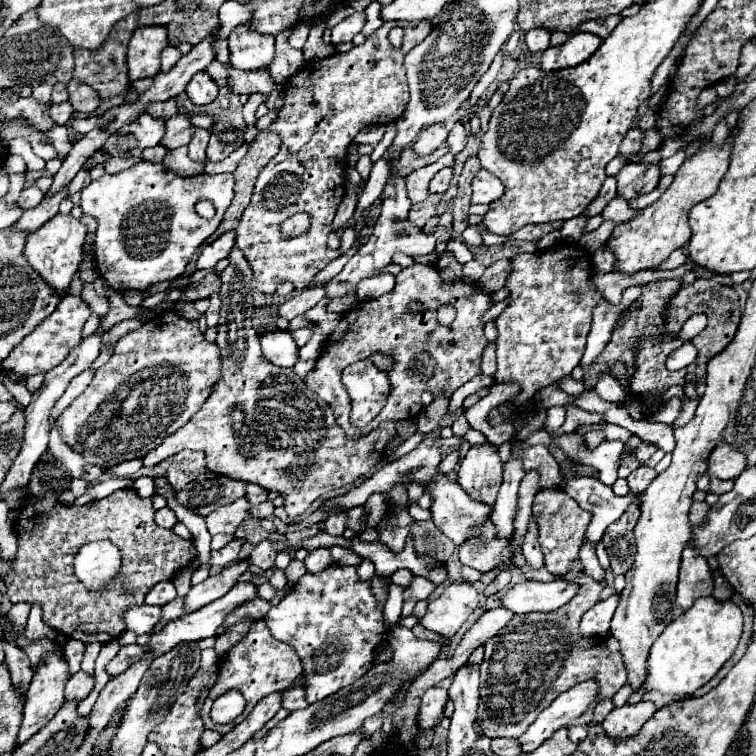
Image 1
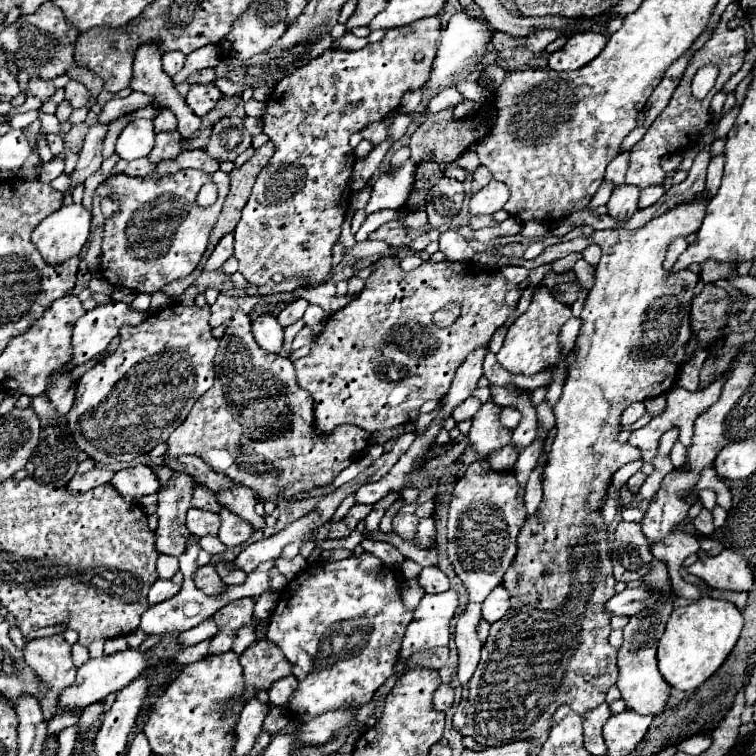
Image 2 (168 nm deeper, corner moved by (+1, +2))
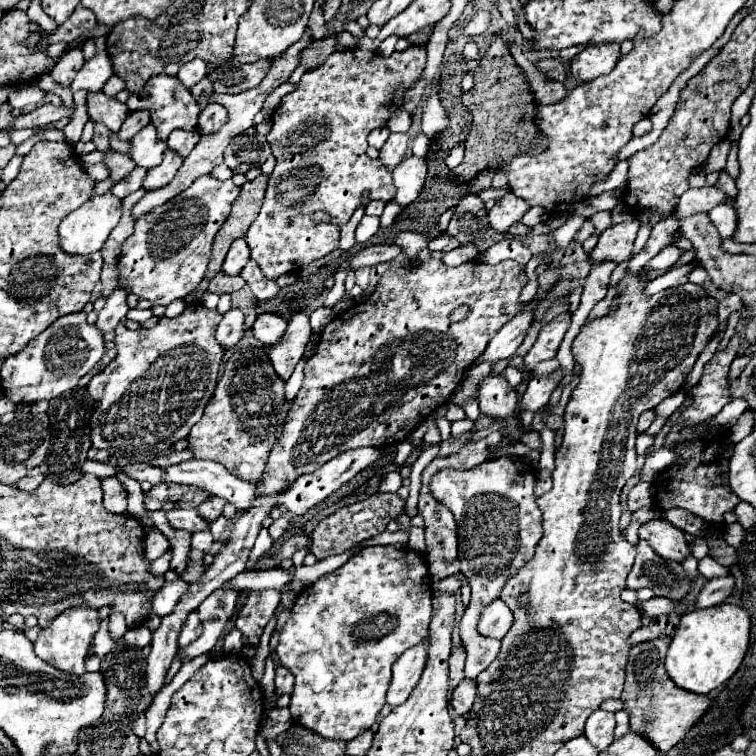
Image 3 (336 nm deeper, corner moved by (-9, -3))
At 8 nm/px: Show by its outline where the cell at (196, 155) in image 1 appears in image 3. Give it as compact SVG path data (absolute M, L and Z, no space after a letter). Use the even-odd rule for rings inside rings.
M156 74L152 76L146 86L142 88L144 94L138 96L130 96L126 106L130 110L140 110L146 108L150 112L152 124L158 130L158 138L166 140L170 130L174 128L184 128L184 130L196 130L196 122L198 122L198 114L200 114L200 106L196 104L194 96L190 94L190 90L186 86L182 86L182 82L178 78L172 78L168 74Z

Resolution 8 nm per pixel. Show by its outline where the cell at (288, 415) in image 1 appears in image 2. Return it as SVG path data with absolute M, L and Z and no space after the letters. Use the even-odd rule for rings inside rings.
M240 309L228 321L226 335L220 339L220 347L214 357L214 371L218 373L210 391L206 391L188 413L186 421L176 427L168 439L168 455L178 457L182 453L196 455L206 461L216 473L226 475L230 481L246 485L258 493L260 499L284 499L330 485L332 479L358 459L362 445L358 447L358 427L340 425L330 435L318 435L314 429L312 397L296 385L294 365L282 355L270 355L260 349L250 329L250 317Z

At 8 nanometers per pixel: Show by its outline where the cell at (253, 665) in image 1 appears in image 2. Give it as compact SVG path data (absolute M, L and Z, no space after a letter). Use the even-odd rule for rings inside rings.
M268 639L252 643L242 655L240 665L244 669L246 693L242 701L254 699L254 689L268 689L276 679L292 673L292 665L288 665L282 651Z

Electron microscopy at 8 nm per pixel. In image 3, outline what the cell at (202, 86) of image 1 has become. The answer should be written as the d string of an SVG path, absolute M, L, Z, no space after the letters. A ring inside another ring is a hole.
M212 102L212 104L208 104L208 106L200 112L200 116L198 116L198 130L200 130L202 134L212 134L214 130L218 130L218 128L226 122L226 118L228 118L226 108Z

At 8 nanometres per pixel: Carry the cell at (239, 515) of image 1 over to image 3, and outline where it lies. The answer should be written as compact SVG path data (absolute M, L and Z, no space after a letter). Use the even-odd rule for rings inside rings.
M178 508L178 510L170 510L168 512L168 522L172 528L176 530L188 530L190 534L202 532L202 530L210 530L210 522L204 520L196 508Z

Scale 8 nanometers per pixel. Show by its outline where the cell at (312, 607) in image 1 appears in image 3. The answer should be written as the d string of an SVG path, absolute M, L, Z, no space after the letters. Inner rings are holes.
M364 548L338 570L324 574L314 584L306 586L296 598L290 620L284 624L276 646L280 664L296 678L288 706L292 720L324 738L346 742L370 730L386 704L386 692L392 682L392 664L428 634L430 616L432 590L428 566L422 562L422 554L410 548Z

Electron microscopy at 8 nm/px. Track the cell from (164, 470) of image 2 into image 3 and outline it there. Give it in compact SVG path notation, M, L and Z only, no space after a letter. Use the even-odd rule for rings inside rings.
M132 464L122 468L130 478L138 482L150 482L150 484L160 484L164 478L164 468L152 466L152 464Z

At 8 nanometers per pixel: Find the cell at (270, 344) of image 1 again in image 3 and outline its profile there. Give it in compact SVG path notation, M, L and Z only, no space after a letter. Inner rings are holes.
M260 314L252 326L254 336L268 348L276 346L284 332L286 332L286 320L276 316L276 314Z

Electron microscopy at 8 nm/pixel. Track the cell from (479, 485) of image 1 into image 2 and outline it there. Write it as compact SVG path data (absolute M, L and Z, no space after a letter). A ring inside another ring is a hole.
M486 401L472 419L468 439L482 459L488 459L492 451L508 445L512 439L512 431L500 423L500 411L500 405L496 405L494 401Z

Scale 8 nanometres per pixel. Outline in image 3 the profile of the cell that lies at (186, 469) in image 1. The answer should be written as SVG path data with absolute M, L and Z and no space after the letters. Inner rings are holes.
M169 548L161 557L150 562L152 574L164 574L168 570L168 564L172 558L172 550Z

